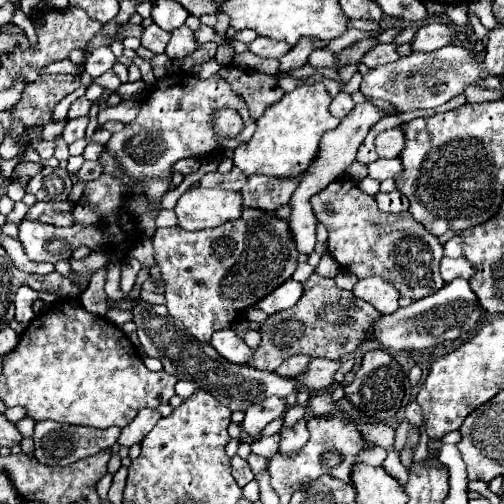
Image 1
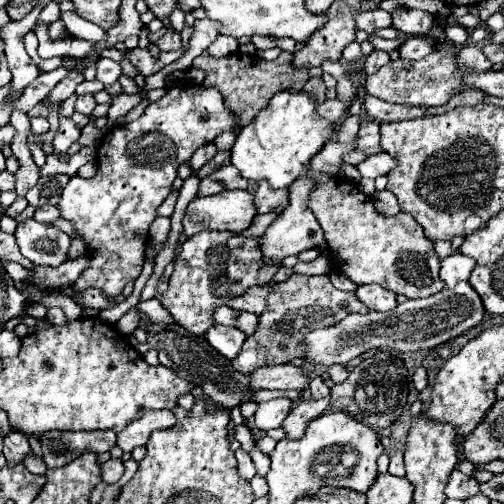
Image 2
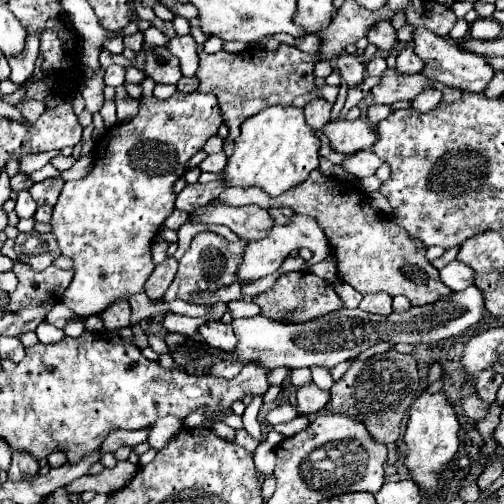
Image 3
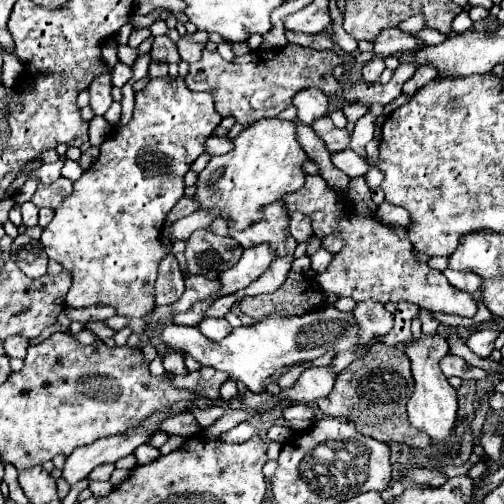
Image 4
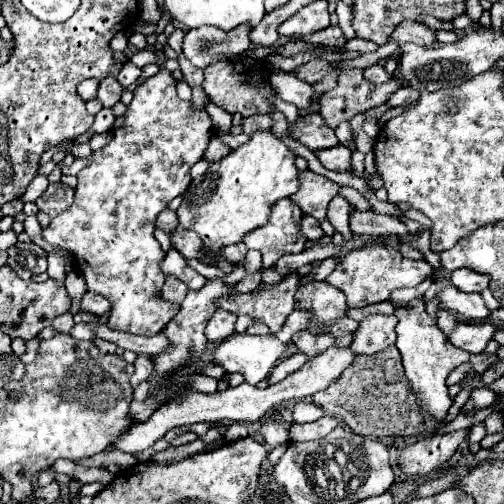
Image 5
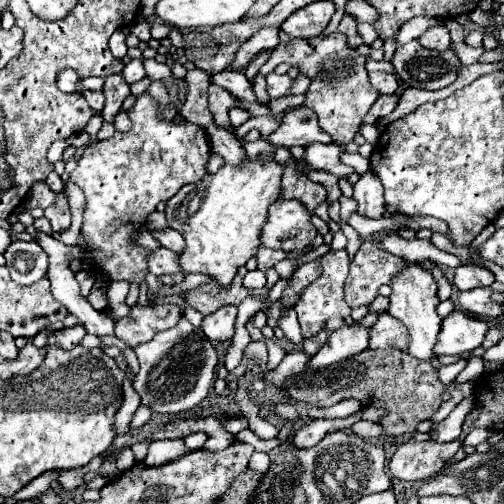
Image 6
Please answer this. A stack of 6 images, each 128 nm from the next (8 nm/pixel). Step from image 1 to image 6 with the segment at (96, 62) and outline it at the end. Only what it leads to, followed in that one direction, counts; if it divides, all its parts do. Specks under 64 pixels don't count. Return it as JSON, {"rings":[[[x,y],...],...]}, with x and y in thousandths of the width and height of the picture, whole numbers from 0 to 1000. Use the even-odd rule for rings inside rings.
{"rings":[[[258,119],[258,123],[246,131],[242,151],[246,151],[246,159],[250,159],[254,167],[266,167],[266,163],[282,159],[282,155],[290,151],[286,131],[282,131],[282,119]]]}

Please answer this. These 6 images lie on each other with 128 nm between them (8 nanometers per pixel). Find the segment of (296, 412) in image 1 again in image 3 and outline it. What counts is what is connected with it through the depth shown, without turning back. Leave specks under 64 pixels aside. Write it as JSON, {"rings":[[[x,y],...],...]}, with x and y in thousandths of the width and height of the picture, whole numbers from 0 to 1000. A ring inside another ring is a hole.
{"rings":[[[619,730],[619,750],[623,750],[623,762],[627,762],[635,774],[643,774],[643,778],[651,778],[651,770],[663,762],[655,738],[643,734],[643,730]]]}

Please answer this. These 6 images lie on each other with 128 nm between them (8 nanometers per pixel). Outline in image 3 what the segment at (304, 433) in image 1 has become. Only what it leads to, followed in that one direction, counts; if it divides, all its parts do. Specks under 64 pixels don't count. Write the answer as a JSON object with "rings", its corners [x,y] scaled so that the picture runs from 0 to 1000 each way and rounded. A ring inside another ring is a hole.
{"rings":[[[627,762],[591,770],[587,782],[589,815],[599,825],[619,825],[635,813],[643,813],[647,798],[655,794],[655,778],[639,778]]]}

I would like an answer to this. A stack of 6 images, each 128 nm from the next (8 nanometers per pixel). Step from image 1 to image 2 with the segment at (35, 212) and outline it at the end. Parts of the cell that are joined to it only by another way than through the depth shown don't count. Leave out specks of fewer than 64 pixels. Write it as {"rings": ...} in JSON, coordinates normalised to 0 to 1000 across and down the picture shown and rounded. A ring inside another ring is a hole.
{"rings":[[[79,409],[79,413],[71,413],[71,425],[67,425],[67,437],[91,440],[91,444],[111,440],[115,433],[119,433],[115,409]]]}

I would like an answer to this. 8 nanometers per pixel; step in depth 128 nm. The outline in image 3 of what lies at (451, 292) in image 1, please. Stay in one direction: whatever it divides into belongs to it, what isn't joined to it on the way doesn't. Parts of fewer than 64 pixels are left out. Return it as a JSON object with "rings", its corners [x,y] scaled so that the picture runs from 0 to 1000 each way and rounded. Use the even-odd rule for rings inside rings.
{"rings":[[[929,567],[929,575],[897,579],[893,587],[873,591],[861,603],[813,607],[802,619],[778,619],[766,627],[746,627],[722,619],[714,611],[667,615],[655,627],[627,631],[603,643],[556,643],[548,635],[532,635],[524,627],[460,635],[464,659],[472,667],[472,687],[456,706],[468,706],[480,718],[508,718],[524,730],[544,734],[548,726],[639,726],[663,730],[687,714],[706,714],[722,694],[750,679],[774,683],[861,683],[869,675],[885,675],[917,663],[921,655],[944,647],[964,623],[956,579],[944,567]]]}

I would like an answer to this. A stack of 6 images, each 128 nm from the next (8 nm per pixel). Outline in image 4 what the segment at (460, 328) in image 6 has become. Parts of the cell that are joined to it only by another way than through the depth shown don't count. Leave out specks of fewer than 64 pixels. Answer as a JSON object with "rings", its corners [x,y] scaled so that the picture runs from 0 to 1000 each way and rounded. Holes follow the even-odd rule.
{"rings":[[[952,655],[952,659],[940,659],[940,663],[929,671],[925,687],[929,687],[940,702],[948,702],[952,710],[968,710],[968,706],[976,702],[976,694],[980,694],[984,671],[988,671],[988,659],[984,659],[984,655]]]}

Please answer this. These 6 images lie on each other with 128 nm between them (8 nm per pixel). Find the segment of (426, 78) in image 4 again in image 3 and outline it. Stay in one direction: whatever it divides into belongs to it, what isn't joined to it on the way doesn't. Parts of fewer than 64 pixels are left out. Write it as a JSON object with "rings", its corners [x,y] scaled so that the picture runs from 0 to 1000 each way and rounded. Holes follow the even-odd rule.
{"rings":[[[817,52],[821,56],[821,103],[841,119],[841,139],[849,143],[849,151],[857,151],[861,159],[885,167],[885,171],[901,171],[901,175],[913,175],[921,183],[956,183],[976,151],[980,151],[980,139],[940,103],[929,103],[921,95],[913,95],[905,83],[889,79],[889,75],[877,75],[877,71],[865,71],[861,63],[853,63],[849,56],[841,52]]]}

